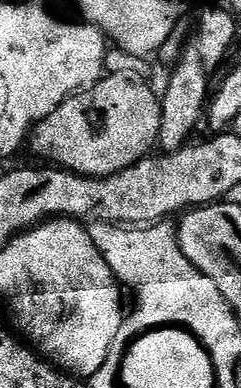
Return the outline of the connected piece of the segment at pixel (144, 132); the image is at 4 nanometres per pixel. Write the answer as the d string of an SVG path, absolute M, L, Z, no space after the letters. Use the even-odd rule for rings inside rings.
M109 74L93 87L69 97L45 120L37 123L35 140L37 136L38 154L46 156L49 159L46 161L54 165L76 172L78 176L94 178L113 176L138 164L154 151L161 125L161 101L158 93L153 93L145 83L144 79L132 75Z

